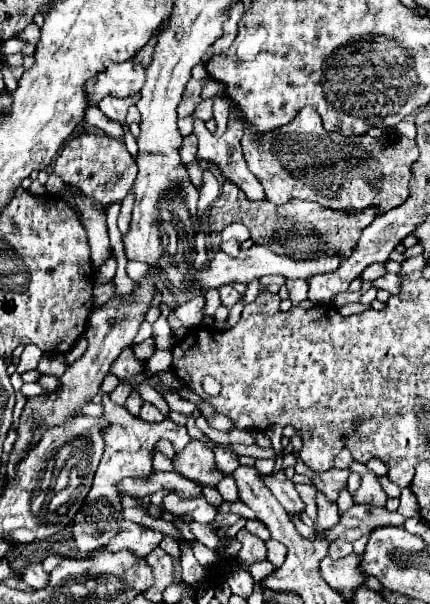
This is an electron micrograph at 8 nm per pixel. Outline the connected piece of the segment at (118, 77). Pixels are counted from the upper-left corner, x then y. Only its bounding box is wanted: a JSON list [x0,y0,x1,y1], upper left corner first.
[88,59,144,105]

